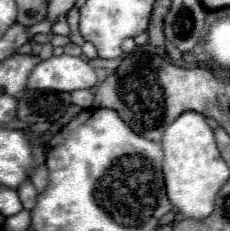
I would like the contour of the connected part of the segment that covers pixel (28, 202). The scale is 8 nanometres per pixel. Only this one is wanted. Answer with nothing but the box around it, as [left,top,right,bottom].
[18,179,38,211]

